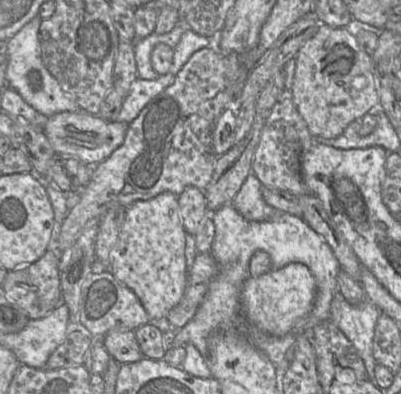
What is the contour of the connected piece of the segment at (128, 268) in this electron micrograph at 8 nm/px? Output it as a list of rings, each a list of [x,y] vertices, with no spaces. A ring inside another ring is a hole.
[[[165,191],[151,199],[137,200],[127,207],[124,222],[119,231],[117,241],[110,252],[109,270],[117,281],[125,285],[137,296],[150,320],[166,319],[169,311],[178,304],[183,296],[187,282],[187,270],[185,265],[185,245],[186,232],[183,228],[177,196],[173,193]]]

